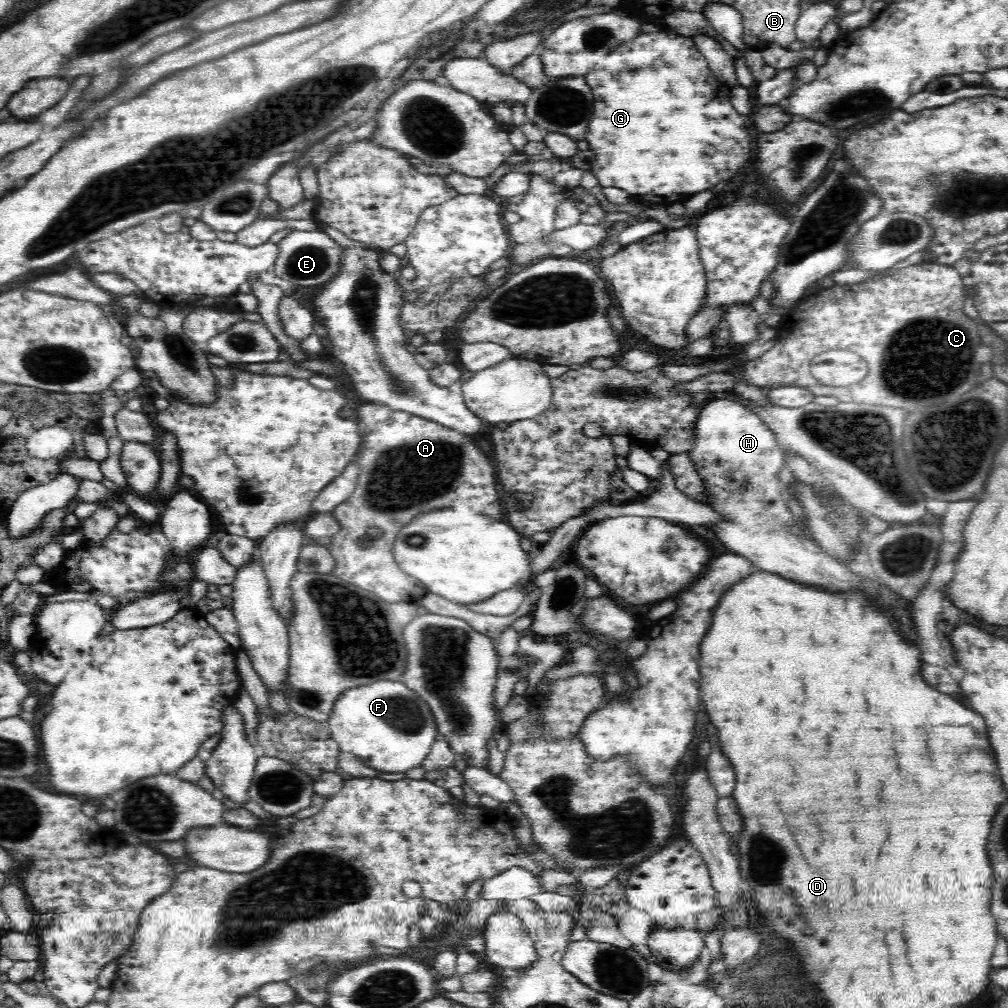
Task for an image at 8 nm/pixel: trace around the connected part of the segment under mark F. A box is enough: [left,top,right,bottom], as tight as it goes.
[327,680,439,773]

